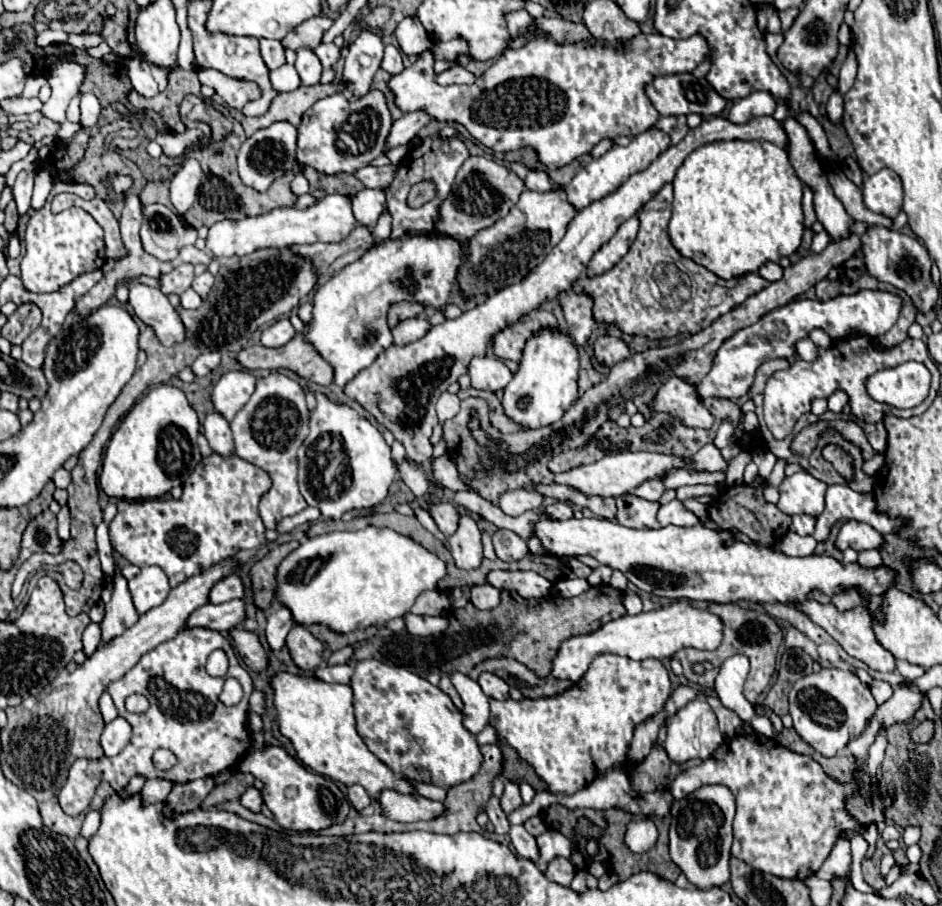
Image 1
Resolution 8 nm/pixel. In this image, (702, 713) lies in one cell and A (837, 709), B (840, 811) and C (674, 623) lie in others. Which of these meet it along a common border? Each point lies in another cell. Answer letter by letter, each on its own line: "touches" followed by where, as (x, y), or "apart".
A: apart
B: touches (715, 750)
C: apart

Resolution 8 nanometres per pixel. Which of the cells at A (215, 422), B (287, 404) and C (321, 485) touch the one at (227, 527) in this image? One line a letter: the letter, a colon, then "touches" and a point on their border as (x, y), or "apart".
A: touches (222, 455)
B: touches (265, 492)
C: apart

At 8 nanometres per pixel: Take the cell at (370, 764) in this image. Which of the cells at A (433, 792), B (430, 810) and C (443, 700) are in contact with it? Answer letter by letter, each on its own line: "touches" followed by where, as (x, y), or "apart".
A: touches (414, 786)
B: touches (395, 791)
C: touches (367, 745)

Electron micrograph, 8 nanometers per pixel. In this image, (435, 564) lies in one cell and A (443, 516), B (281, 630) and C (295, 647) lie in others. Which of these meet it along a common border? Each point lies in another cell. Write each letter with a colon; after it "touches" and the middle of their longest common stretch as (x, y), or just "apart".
A: apart
B: touches (287, 609)
C: touches (300, 625)

